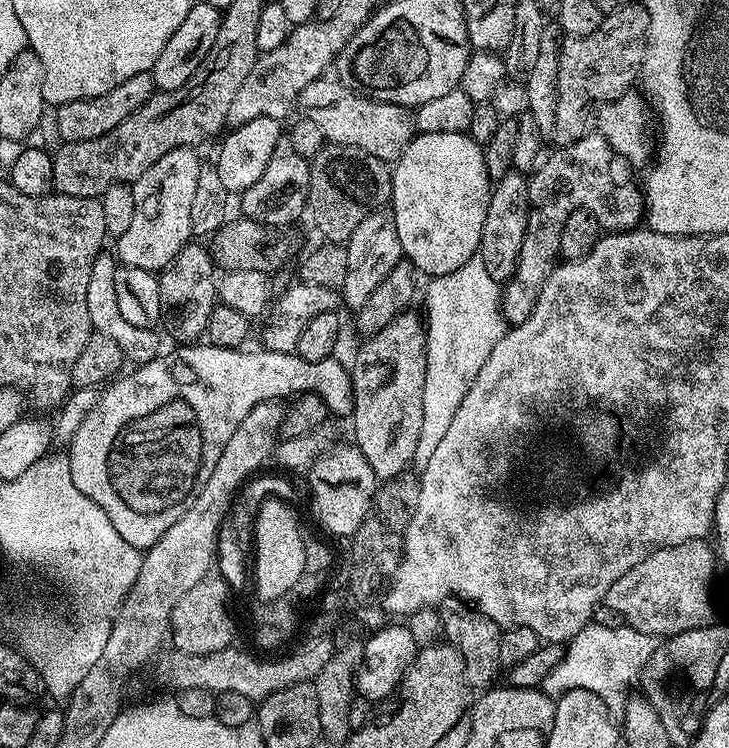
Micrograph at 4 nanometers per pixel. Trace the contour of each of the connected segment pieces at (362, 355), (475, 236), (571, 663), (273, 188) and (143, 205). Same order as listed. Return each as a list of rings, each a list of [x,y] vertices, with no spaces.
[[[409,310],[396,316],[390,326],[378,330],[371,338],[363,341],[364,345],[356,352],[356,361],[350,364],[352,374],[352,432],[356,435],[355,447],[370,462],[377,481],[393,480],[396,476],[405,475],[413,467],[414,450],[422,434],[422,386],[426,386],[426,360],[424,342],[426,328]]]
[[[462,132],[413,135],[411,142],[404,147],[404,153],[394,161],[391,185],[390,215],[398,230],[403,259],[417,273],[425,272],[428,278],[450,274],[471,256],[477,255],[482,222],[486,222],[486,206],[492,197],[492,184],[486,174],[483,147],[471,136]]]
[[[589,622],[573,640],[567,641],[560,661],[543,682],[542,691],[557,698],[570,690],[590,690],[606,704],[613,718],[623,717],[633,691],[631,688],[637,683],[646,662],[650,662],[650,654],[654,654],[661,643],[661,637],[642,634],[627,626],[611,628]]]
[[[281,134],[274,152],[270,154],[270,162],[262,173],[262,178],[254,182],[239,197],[240,208],[245,217],[259,224],[266,224],[273,228],[292,226],[296,219],[305,215],[307,202],[307,188],[310,182],[310,161],[302,158],[302,154],[294,151],[294,145],[286,134]]]
[[[195,147],[174,148],[162,154],[150,170],[146,170],[130,187],[134,194],[134,219],[126,234],[115,237],[114,255],[125,268],[159,273],[172,261],[174,254],[193,239],[190,226],[190,205],[198,187],[198,170],[202,163]]]

